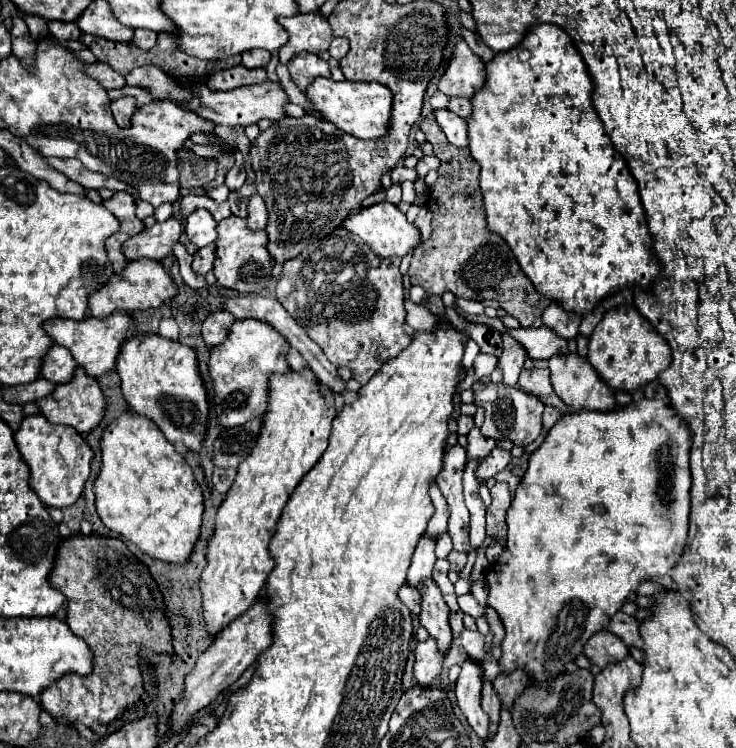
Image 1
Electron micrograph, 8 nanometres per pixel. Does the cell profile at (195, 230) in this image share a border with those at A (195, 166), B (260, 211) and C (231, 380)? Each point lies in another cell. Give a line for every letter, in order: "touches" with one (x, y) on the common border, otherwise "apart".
A: apart
B: apart
C: apart

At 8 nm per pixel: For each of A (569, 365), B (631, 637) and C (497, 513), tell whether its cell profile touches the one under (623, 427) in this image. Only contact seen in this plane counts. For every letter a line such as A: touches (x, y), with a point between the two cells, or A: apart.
A: touches (595, 410)
B: touches (610, 619)
C: touches (505, 520)

